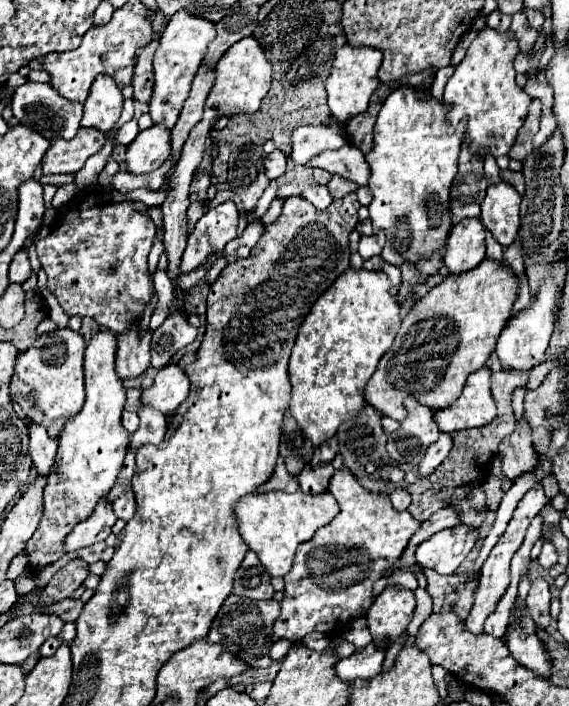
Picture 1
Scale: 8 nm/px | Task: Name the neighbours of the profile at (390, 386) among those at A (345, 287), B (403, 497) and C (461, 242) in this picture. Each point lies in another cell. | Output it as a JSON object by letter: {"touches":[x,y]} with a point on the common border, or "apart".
{"A":{"touches":[381,359]},"B":"apart","C":{"touches":[468,270]}}

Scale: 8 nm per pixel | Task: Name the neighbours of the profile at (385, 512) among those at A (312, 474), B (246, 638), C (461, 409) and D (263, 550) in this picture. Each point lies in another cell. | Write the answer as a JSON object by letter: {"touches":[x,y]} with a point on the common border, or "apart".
{"A":{"touches":[330,480]},"B":{"touches":[275,621]},"C":"apart","D":{"touches":[316,530]}}

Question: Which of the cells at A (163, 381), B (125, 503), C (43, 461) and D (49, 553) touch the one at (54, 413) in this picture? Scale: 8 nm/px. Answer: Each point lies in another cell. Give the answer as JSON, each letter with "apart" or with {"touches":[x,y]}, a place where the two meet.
{"A":"apart","B":"apart","C":{"touches":[43,428]},"D":{"touches":[84,392]}}

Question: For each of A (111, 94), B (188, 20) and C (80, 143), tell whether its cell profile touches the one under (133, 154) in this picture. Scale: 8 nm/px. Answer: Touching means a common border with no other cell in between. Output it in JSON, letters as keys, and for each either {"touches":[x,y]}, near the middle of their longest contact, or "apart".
{"A":"apart","B":{"touches":[163,125]},"C":"apart"}

